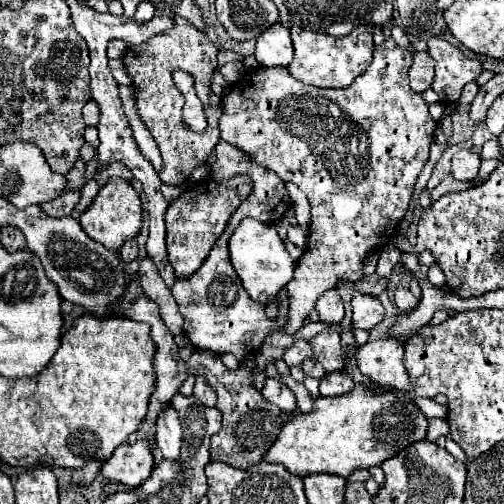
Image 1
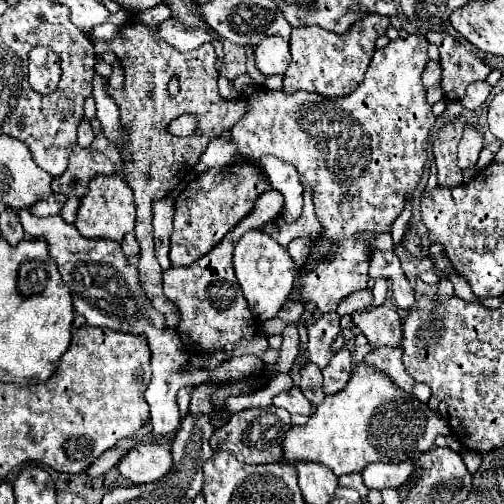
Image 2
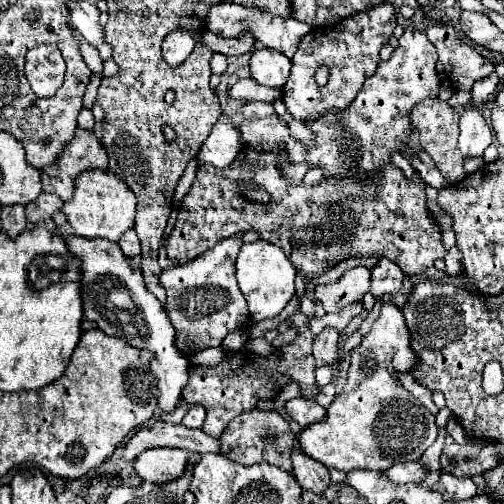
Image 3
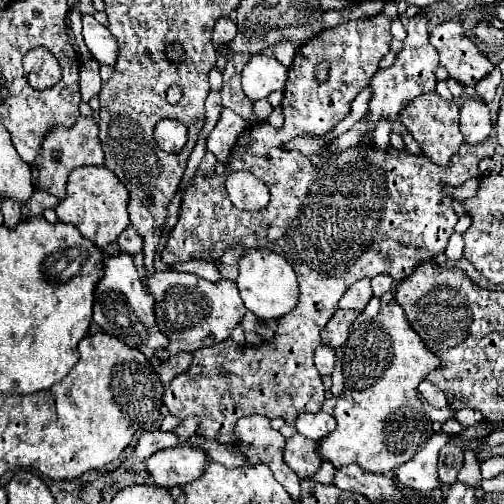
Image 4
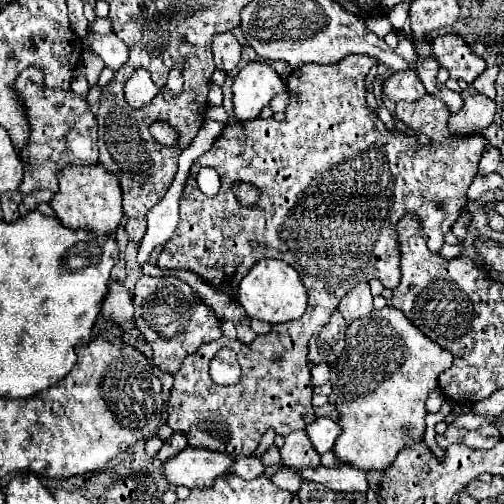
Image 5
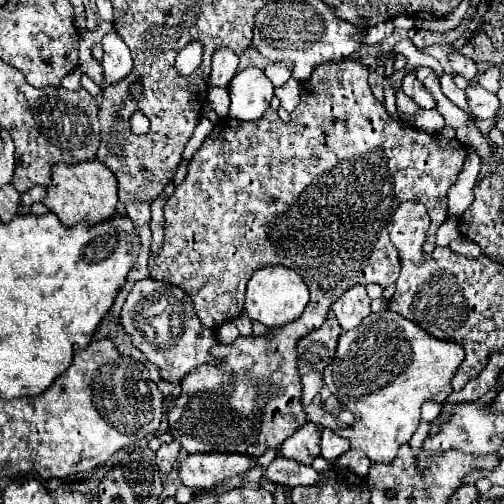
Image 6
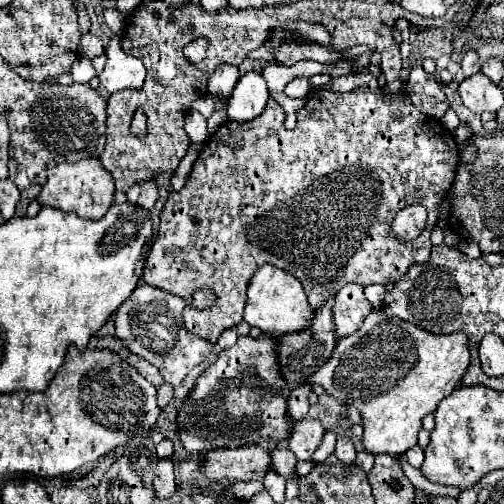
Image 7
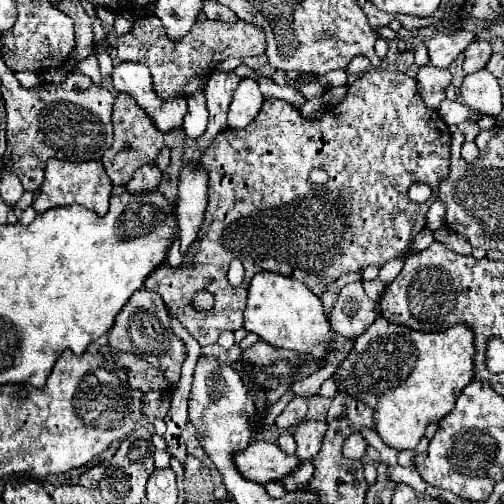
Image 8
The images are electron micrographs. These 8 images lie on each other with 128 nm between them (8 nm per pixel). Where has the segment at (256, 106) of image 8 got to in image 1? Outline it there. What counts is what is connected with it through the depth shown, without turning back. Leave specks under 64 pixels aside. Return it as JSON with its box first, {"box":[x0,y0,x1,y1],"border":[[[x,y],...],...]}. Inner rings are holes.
{"box":[254,24,292,68],"border":[[[274,24],[268,28],[268,32],[262,32],[262,36],[256,40],[254,56],[264,68],[288,66],[292,62],[292,40],[288,28]]]}

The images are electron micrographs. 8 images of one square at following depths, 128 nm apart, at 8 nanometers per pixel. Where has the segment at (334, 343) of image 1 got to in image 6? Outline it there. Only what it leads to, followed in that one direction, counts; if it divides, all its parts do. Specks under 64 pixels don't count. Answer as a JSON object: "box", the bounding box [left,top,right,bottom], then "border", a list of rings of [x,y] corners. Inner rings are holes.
{"box":[302,372,324,406],"border":[[[308,372],[302,376],[302,406],[308,406],[312,402],[312,398],[322,390],[324,386],[324,380],[322,380],[322,374],[318,372]]]}

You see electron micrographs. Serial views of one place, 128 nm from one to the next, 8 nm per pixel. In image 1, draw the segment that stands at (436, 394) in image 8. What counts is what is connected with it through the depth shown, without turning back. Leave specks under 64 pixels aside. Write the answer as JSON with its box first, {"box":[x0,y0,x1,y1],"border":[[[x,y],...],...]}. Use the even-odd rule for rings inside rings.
{"box":[266,294,428,478],"border":[[[356,294],[352,298],[352,324],[362,330],[374,330],[384,320],[384,308],[378,298]],[[356,384],[344,396],[316,398],[308,414],[288,420],[276,444],[268,450],[266,460],[282,464],[300,478],[314,472],[348,478],[358,468],[380,466],[408,446],[426,440],[426,432],[428,418],[410,396],[400,398],[392,390],[372,390],[366,388],[366,384]]]}

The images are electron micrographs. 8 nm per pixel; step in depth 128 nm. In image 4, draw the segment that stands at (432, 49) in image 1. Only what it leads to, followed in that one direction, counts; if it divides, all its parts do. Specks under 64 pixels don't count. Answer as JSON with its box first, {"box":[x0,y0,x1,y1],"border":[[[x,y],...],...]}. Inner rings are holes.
{"box":[430,22,494,86],"border":[[[444,22],[430,32],[430,42],[438,50],[440,66],[448,70],[448,76],[464,86],[474,86],[494,64],[476,48],[458,22]]]}

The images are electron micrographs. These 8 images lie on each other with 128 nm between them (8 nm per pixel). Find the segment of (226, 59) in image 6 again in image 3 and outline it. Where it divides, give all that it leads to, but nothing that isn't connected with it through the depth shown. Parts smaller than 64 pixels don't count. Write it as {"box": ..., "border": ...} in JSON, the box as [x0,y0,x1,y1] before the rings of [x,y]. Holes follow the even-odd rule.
{"box":[208,2,310,58],"border":[[[224,2],[224,4],[216,4],[216,8],[212,8],[212,12],[208,12],[208,30],[222,36],[222,38],[234,38],[240,32],[252,30],[254,36],[258,36],[260,46],[274,48],[274,50],[282,52],[286,58],[292,58],[302,36],[306,36],[310,32],[310,24],[304,24],[296,18],[274,18],[272,14],[262,12],[258,8],[252,8],[252,6]]]}

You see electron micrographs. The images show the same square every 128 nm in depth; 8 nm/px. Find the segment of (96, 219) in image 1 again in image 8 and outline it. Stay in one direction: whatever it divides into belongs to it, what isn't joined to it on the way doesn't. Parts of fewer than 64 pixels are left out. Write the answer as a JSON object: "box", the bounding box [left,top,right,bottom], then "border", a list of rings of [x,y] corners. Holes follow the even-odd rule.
{"box":[32,158,112,216],"border":[[[52,158],[52,160],[48,160],[44,174],[46,174],[44,184],[40,186],[38,198],[32,204],[36,214],[42,214],[42,212],[56,208],[56,206],[70,206],[70,204],[86,206],[86,208],[94,210],[98,216],[104,216],[108,212],[112,182],[106,176],[100,160],[98,162],[96,160],[94,162],[64,162],[64,160]]]}

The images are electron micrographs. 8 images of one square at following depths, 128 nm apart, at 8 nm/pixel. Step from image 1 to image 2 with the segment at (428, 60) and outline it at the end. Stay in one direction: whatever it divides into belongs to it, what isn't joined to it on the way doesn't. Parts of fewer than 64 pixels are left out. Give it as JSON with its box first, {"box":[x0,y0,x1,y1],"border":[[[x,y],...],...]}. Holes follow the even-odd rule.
{"box":[422,60,442,88],"border":[[[430,60],[430,62],[426,64],[426,68],[424,68],[424,76],[422,76],[424,86],[426,86],[426,88],[430,88],[430,86],[438,84],[438,82],[440,82],[440,72],[442,72],[440,64],[438,64],[438,62],[434,62],[434,60]]]}

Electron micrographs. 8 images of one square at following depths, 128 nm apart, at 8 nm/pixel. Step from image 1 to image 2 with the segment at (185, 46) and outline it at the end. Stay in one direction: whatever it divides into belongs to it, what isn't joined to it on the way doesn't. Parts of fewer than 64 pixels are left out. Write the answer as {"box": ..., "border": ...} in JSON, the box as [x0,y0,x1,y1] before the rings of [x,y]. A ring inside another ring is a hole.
{"box":[94,16,248,328],"border":[[[132,16],[120,30],[114,40],[94,38],[94,52],[114,52],[124,70],[124,88],[114,90],[108,88],[108,96],[118,104],[122,128],[128,132],[128,140],[120,150],[122,156],[122,174],[126,184],[134,190],[136,198],[136,240],[140,244],[140,284],[144,284],[144,292],[152,300],[152,306],[158,312],[164,312],[168,326],[174,328],[180,322],[180,314],[172,300],[168,300],[162,292],[162,270],[154,254],[154,232],[152,232],[152,202],[162,200],[190,170],[196,166],[200,152],[208,146],[212,136],[222,136],[226,128],[232,128],[246,112],[248,106],[244,100],[224,100],[218,94],[218,70],[216,70],[216,54],[212,44],[203,44],[192,52],[181,53],[166,42],[160,42],[152,36],[148,24],[140,22]],[[170,78],[178,78],[180,92],[178,96],[168,96]],[[184,114],[192,114],[198,118],[198,130],[188,138],[172,136],[166,128],[168,124]]]}

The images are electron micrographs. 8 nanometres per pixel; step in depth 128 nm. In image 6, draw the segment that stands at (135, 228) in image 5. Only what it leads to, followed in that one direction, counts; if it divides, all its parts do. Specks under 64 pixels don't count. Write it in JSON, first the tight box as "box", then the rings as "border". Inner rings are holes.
{"box":[126,202,150,226],"border":[[[134,202],[126,206],[126,214],[132,218],[136,226],[150,222],[150,202]]]}

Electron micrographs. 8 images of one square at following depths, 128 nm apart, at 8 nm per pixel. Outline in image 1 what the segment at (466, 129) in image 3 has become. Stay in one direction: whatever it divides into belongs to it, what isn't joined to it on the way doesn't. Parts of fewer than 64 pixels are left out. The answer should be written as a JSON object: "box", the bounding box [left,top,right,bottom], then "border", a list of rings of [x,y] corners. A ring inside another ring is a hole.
{"box":[452,148,480,182],"border":[[[462,148],[458,150],[458,154],[452,158],[452,176],[456,180],[462,180],[462,182],[468,182],[468,180],[474,180],[476,174],[478,174],[478,168],[480,168],[480,156],[474,154],[472,150],[468,148]]]}

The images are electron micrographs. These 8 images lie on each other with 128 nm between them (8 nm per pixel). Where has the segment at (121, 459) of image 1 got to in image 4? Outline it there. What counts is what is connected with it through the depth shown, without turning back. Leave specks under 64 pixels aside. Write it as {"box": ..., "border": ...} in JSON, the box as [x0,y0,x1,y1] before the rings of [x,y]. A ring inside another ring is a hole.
{"box":[146,444,208,488],"border":[[[180,444],[156,452],[146,460],[148,474],[162,488],[174,488],[190,484],[204,474],[208,456],[202,448]]]}

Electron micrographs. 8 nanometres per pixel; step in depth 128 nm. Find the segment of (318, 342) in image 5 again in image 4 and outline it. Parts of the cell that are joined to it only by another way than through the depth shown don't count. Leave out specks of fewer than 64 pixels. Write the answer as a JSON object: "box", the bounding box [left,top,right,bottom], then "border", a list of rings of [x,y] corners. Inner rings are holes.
{"box":[322,308,358,350],"border":[[[338,308],[338,312],[326,324],[326,330],[322,330],[322,346],[328,346],[332,350],[342,348],[348,340],[350,326],[356,320],[356,316],[358,312],[344,312]]]}

